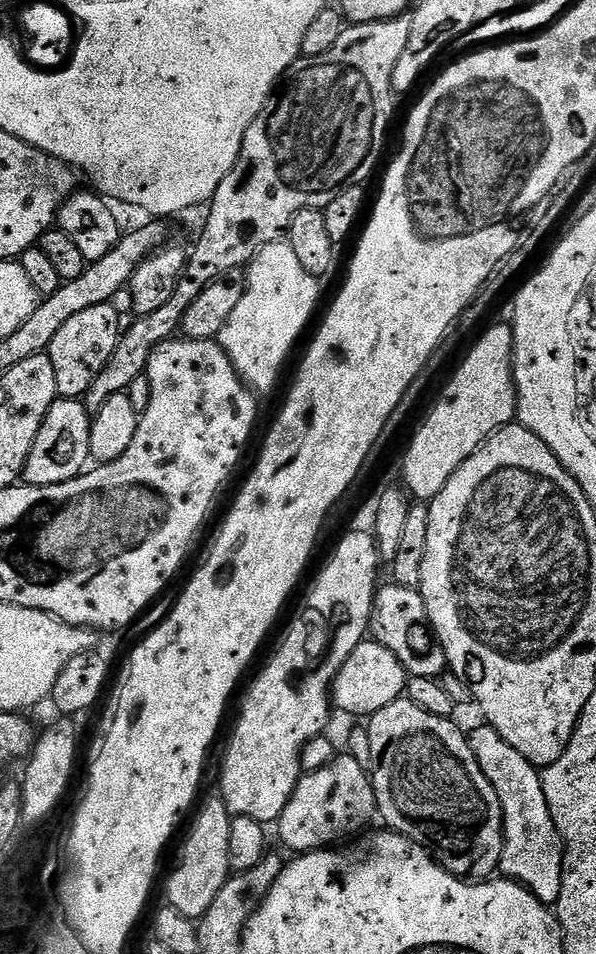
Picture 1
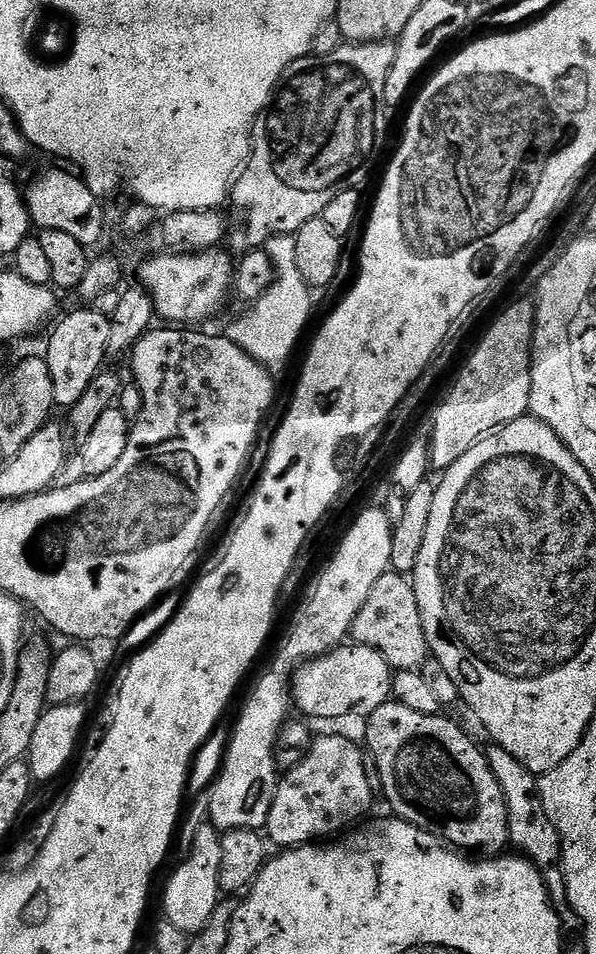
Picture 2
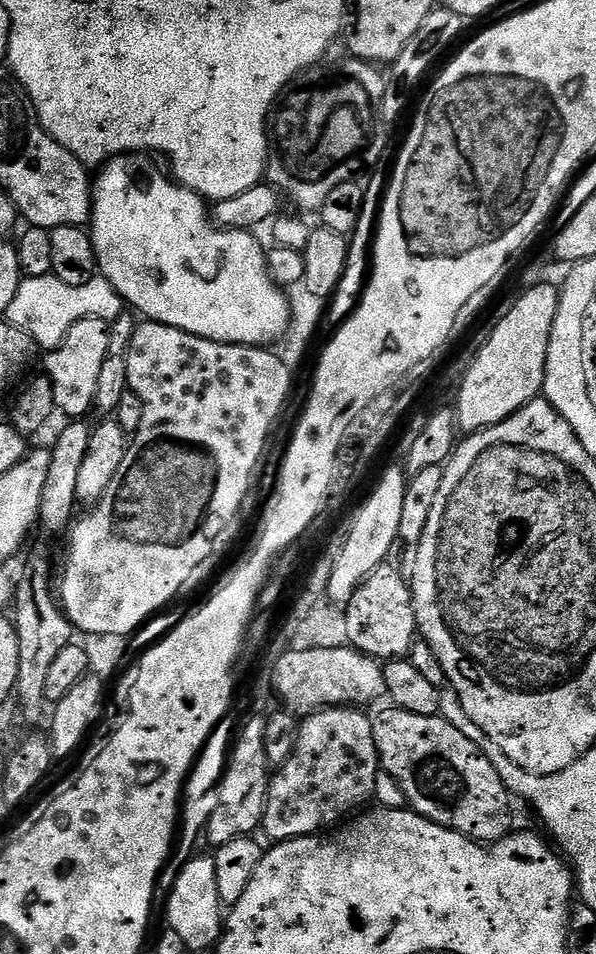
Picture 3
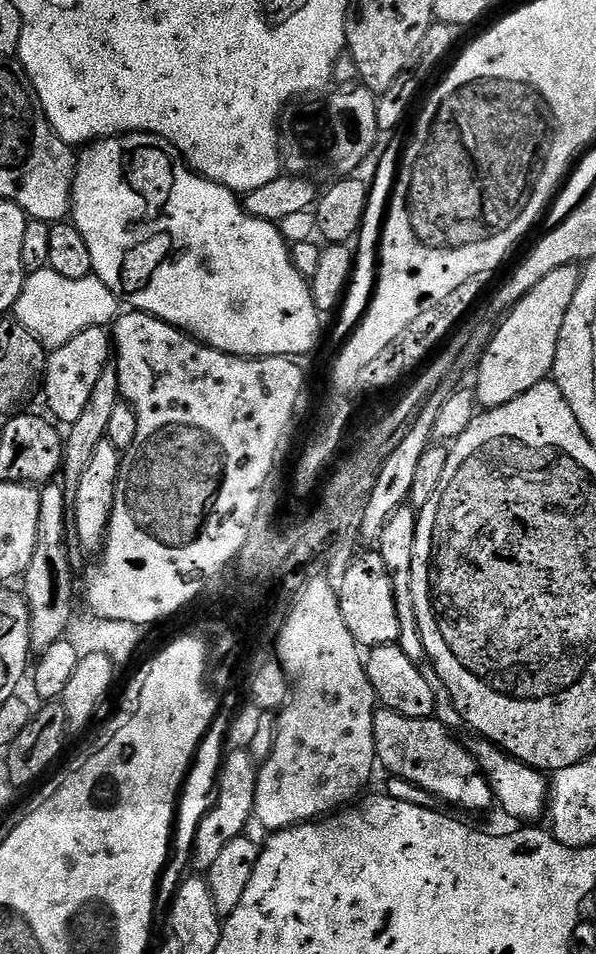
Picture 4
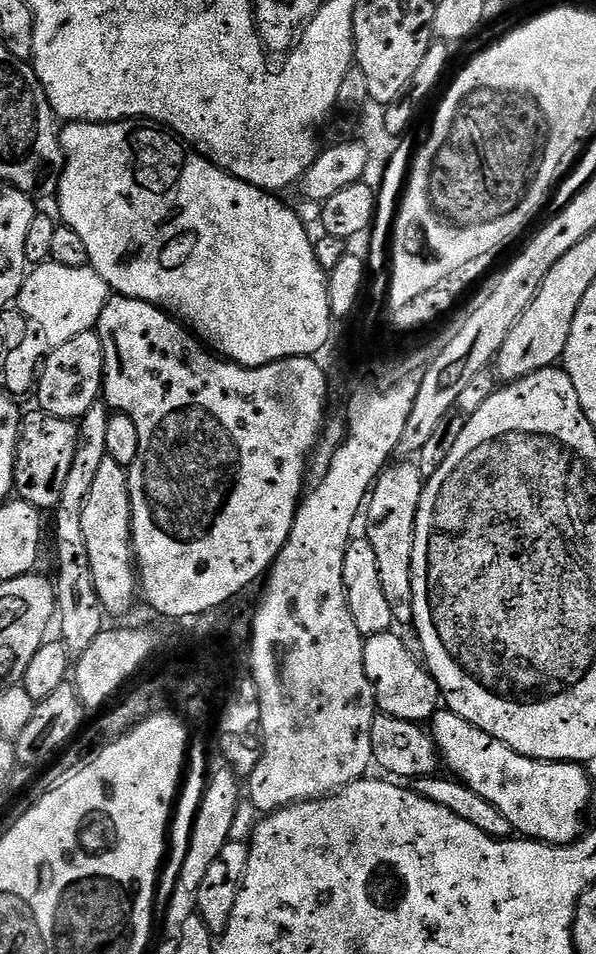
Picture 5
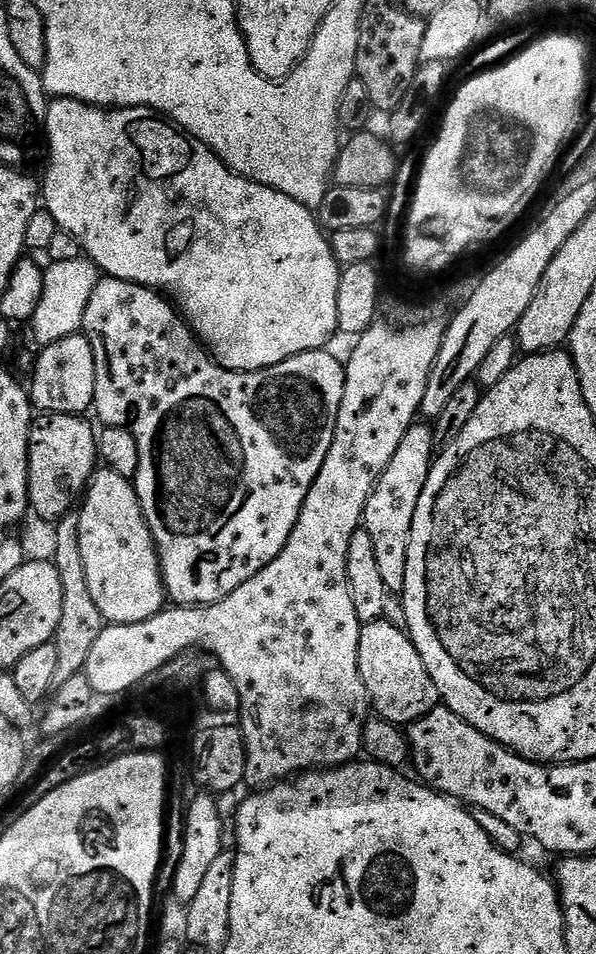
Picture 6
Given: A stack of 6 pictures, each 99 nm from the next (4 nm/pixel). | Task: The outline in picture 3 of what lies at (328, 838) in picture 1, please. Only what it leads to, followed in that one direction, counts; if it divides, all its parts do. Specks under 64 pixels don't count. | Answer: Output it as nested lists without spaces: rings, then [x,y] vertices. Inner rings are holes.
[[[341,706],[321,708],[320,711],[303,717],[293,752],[286,763],[271,773],[268,782],[262,832],[269,836],[269,841],[279,842],[293,840],[299,836],[315,836],[321,830],[331,829],[339,825],[349,814],[363,809],[365,807],[363,804],[375,794],[376,772],[381,771],[380,755],[372,737],[369,713],[364,712],[367,711],[356,706]]]

